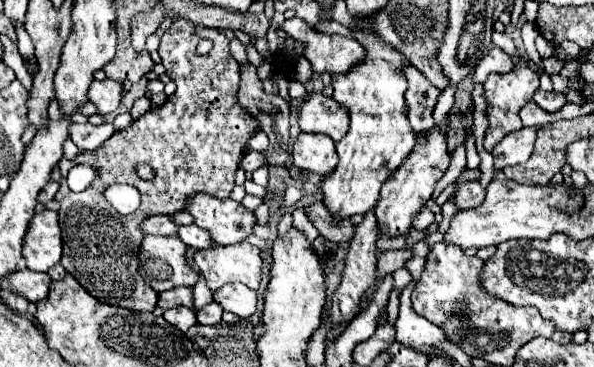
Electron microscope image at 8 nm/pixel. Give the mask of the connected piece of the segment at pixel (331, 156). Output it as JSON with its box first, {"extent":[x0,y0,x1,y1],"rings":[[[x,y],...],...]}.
{"extent":[292,133,338,175],"rings":[[[300,133],[294,143],[292,163],[308,173],[330,175],[338,165],[334,141],[320,133]]]}

